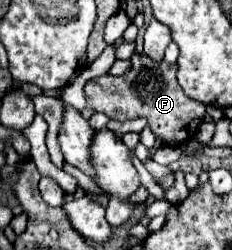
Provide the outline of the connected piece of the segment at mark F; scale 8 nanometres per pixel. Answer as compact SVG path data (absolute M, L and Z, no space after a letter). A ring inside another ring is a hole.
M135 53L131 61L133 61L133 69L121 77L101 75L87 81L85 85L87 107L101 111L115 121L145 117L153 133L161 137L163 143L167 145L181 145L183 141L189 141L191 123L195 121L195 129L201 125L205 115L205 105L189 99L183 93L183 89L175 79L177 65L169 65L165 61L155 63L147 55L139 55L139 53Z

